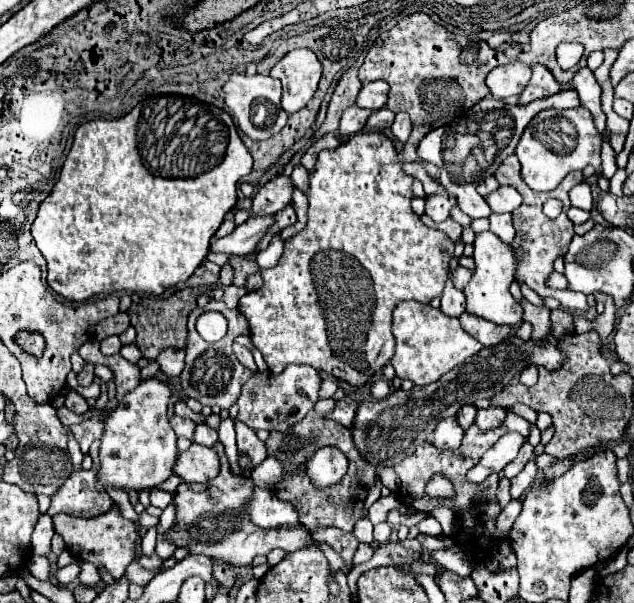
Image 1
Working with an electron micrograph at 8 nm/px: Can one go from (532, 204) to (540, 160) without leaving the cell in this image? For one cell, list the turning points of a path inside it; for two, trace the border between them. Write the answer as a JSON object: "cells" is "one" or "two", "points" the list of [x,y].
{"cells":"two","points":[[515,154],[520,161],[521,177],[524,179],[525,185],[528,185],[529,189],[535,190],[537,193],[555,190],[571,171],[579,170]]}

